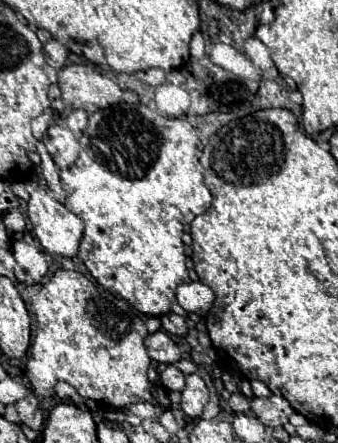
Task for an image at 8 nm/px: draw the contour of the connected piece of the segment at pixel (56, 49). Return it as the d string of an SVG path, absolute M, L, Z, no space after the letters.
M49 41L47 45L45 45L45 59L47 59L47 63L51 65L51 67L55 67L55 69L63 69L65 65L67 65L67 49L61 45L61 43L57 43L57 41Z

